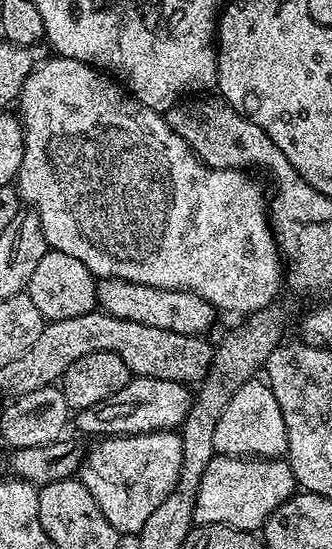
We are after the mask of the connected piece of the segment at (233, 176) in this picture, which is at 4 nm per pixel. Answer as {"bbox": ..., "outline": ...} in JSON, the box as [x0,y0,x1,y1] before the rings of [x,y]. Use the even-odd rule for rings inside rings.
{"bbox":[17,57,285,317],"outline":[[[51,57],[46,61],[40,63],[39,68],[30,75],[25,81],[23,91],[20,93],[17,100],[17,114],[23,124],[23,160],[21,161],[21,169],[19,170],[19,177],[17,180],[17,188],[23,194],[24,204],[30,205],[35,212],[39,214],[41,221],[41,229],[45,233],[45,241],[48,248],[53,251],[60,251],[61,253],[69,253],[69,257],[77,257],[77,261],[81,261],[91,271],[91,274],[99,279],[124,279],[130,283],[148,283],[151,287],[160,287],[161,289],[173,289],[178,291],[180,289],[191,291],[194,295],[199,295],[201,298],[209,301],[211,306],[223,311],[240,311],[243,317],[250,316],[256,311],[262,311],[270,308],[271,303],[275,299],[275,294],[279,291],[279,286],[282,288],[285,283],[285,260],[279,253],[279,245],[275,241],[275,233],[271,226],[269,218],[269,199],[268,196],[263,196],[263,187],[255,179],[250,179],[248,172],[243,169],[231,170],[229,168],[213,168],[205,164],[191,151],[189,145],[181,137],[177,135],[166,123],[164,116],[158,111],[149,109],[145,105],[141,105],[134,97],[130,95],[112,76],[89,66],[88,63],[82,63],[76,59],[64,59],[62,57]]]}

